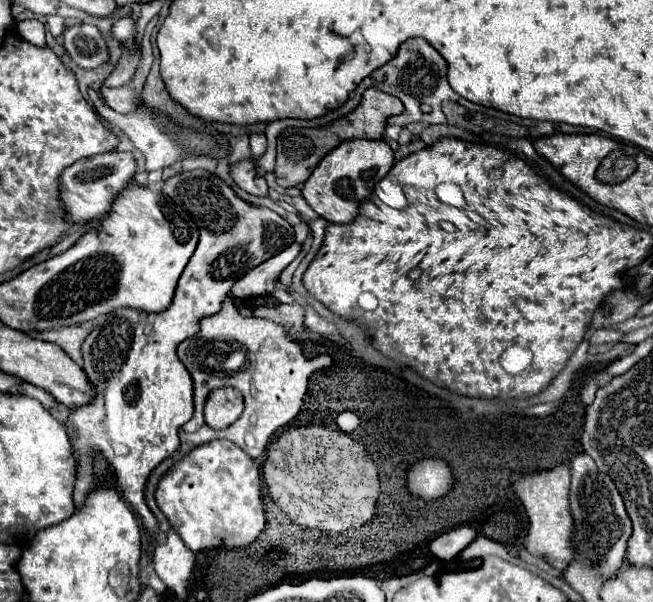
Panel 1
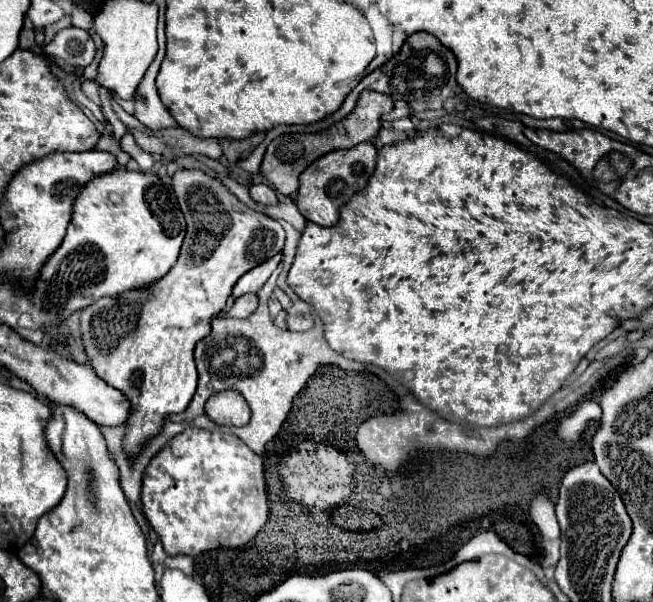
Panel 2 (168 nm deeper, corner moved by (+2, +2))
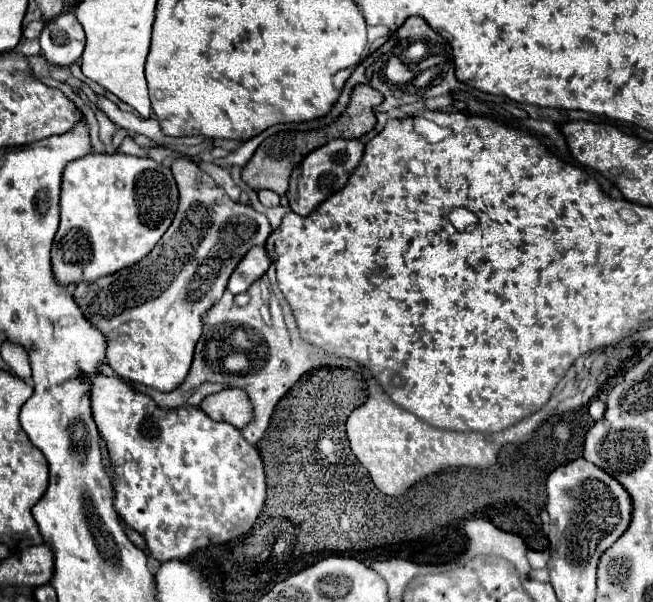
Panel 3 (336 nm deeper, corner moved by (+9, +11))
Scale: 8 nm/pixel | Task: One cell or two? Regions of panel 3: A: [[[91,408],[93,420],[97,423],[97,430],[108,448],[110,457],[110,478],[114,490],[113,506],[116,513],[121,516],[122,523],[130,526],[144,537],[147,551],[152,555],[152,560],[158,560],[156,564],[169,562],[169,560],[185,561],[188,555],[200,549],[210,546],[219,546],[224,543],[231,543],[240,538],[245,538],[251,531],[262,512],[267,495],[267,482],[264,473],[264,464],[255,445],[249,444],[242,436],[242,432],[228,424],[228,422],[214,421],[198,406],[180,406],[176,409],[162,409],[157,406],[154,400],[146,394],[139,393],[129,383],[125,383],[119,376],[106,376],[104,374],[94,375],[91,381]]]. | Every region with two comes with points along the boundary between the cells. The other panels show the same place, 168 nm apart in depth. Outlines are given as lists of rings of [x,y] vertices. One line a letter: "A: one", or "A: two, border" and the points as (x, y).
A: one

